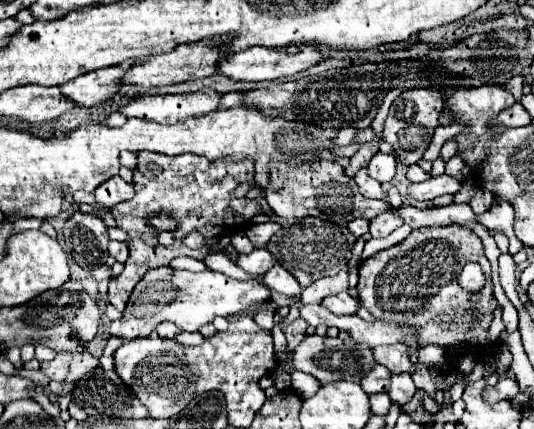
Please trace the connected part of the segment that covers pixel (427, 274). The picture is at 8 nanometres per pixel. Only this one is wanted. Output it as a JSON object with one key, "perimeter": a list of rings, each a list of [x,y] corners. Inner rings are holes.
{"perimeter":[[[447,225],[413,231],[407,241],[383,249],[361,263],[357,291],[361,305],[369,309],[375,319],[419,325],[421,347],[449,347],[455,355],[477,347],[479,355],[489,355],[495,351],[495,345],[491,347],[485,341],[485,329],[489,327],[491,315],[497,307],[497,299],[493,297],[491,285],[491,265],[485,257],[481,239],[471,229],[465,229],[461,225]],[[471,261],[479,263],[485,273],[485,289],[481,291],[485,293],[485,309],[475,309],[473,313],[465,311],[467,299],[473,293],[465,291],[459,285],[459,273]],[[485,343],[487,347],[481,347]]]}

